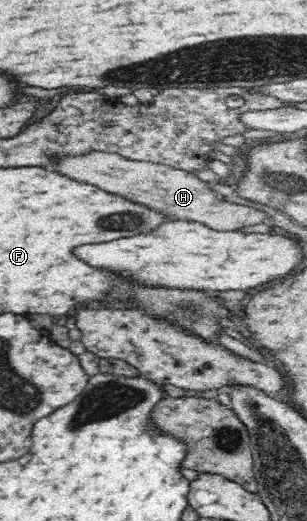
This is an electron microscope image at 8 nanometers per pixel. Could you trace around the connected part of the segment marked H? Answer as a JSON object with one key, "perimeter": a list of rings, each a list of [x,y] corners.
{"perimeter":[[[90,152],[82,158],[60,158],[54,164],[54,170],[78,182],[90,182],[106,192],[150,207],[164,214],[167,222],[185,220],[200,222],[214,230],[236,231],[265,222],[267,218],[266,213],[258,209],[223,199],[223,196],[218,195],[206,185],[206,181],[198,179],[194,173],[155,162],[130,162],[130,159],[126,160],[118,154]]]}

